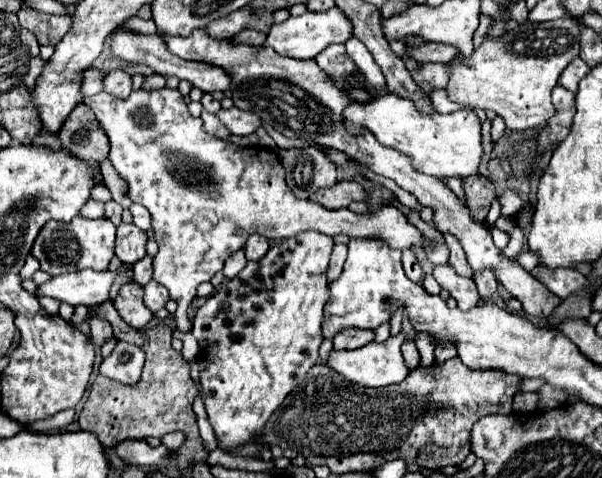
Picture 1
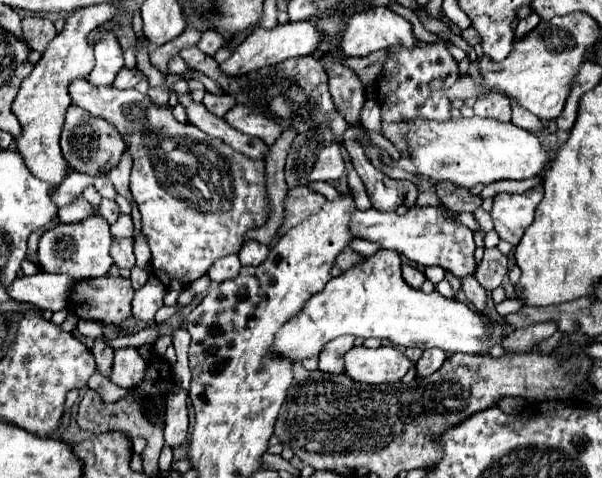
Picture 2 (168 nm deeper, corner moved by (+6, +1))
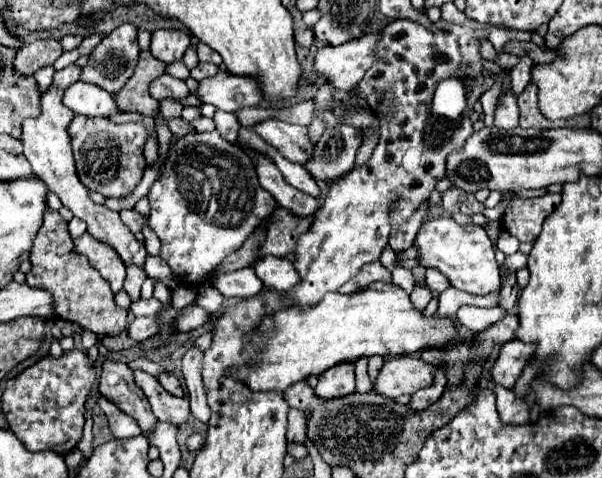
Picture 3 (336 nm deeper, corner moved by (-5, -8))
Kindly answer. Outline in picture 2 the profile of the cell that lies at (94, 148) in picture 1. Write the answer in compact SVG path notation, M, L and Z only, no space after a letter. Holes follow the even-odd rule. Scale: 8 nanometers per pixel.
M69 106L67 118L63 124L63 132L61 132L61 150L71 170L85 172L89 176L101 176L119 162L121 154L125 152L125 146L113 124L101 118L93 118L89 112L85 112L79 106Z

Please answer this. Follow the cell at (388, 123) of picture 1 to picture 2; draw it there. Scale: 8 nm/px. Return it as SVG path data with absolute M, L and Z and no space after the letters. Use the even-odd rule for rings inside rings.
M459 110L451 112L451 118L445 122L437 120L427 120L427 118L413 118L409 122L409 132L407 132L407 144L411 152L411 162L417 166L419 174L435 178L435 180L449 180L455 182L457 186L463 188L473 188L475 184L489 184L495 180L525 180L537 176L545 164L547 164L547 148L539 144L539 140L523 128L513 126L511 122L503 124L497 120L489 118L463 118Z

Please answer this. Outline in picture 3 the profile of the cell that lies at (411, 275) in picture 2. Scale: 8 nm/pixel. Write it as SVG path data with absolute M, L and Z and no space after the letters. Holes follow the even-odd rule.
M414 287L414 291L412 291L412 295L410 295L410 299L412 299L412 305L420 311L420 309L424 309L428 303L430 303L430 299L432 299L432 295L430 295L430 291L426 289L426 287Z

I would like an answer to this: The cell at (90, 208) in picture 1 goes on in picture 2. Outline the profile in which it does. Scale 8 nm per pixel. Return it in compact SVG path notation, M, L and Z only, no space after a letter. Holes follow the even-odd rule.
M83 196L81 198L77 198L75 202L71 202L71 204L67 204L67 206L63 206L61 210L59 210L59 220L61 222L65 222L65 224L71 224L71 222L81 222L81 220L85 220L85 218L89 218L89 216L93 216L97 212L97 208L95 206L91 206Z

